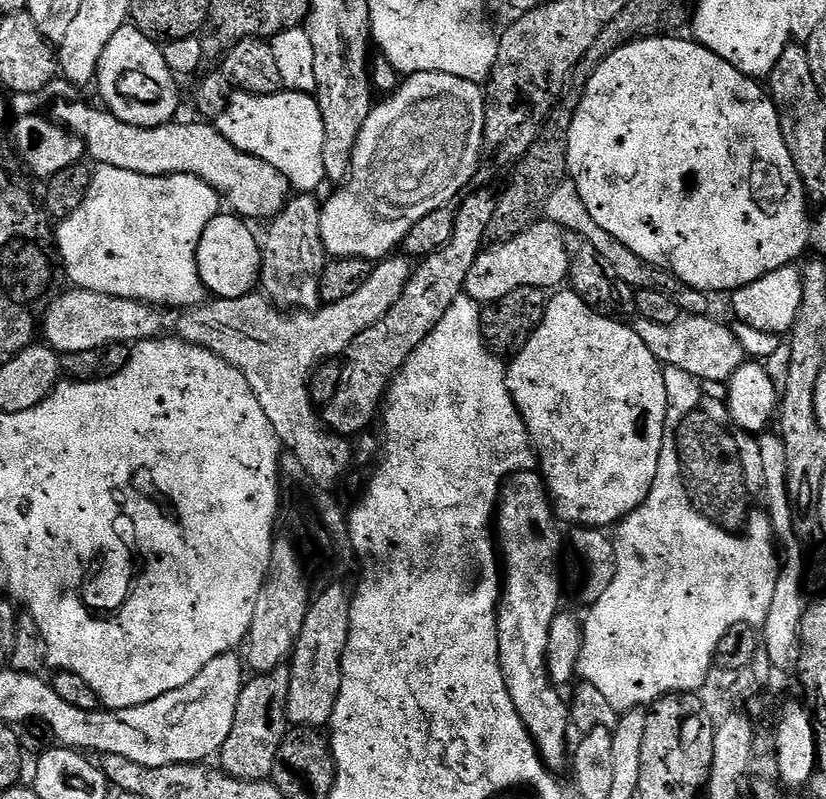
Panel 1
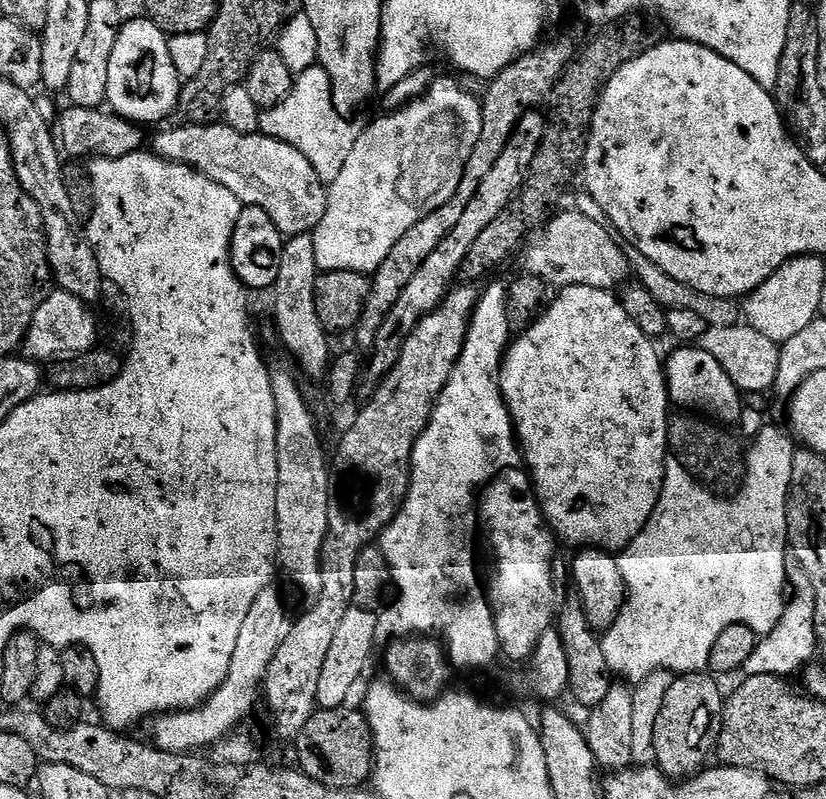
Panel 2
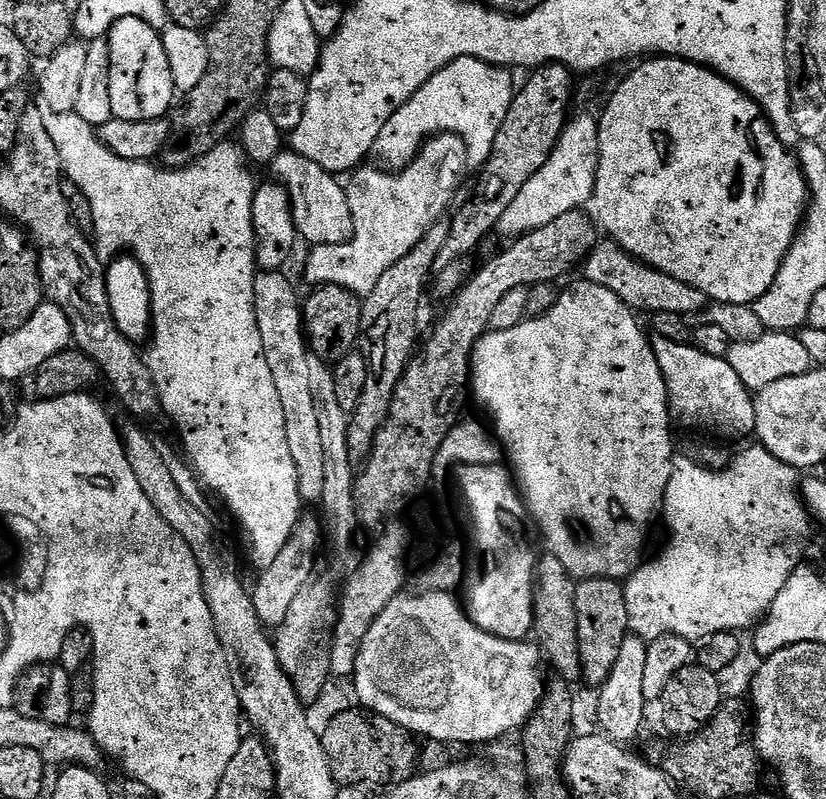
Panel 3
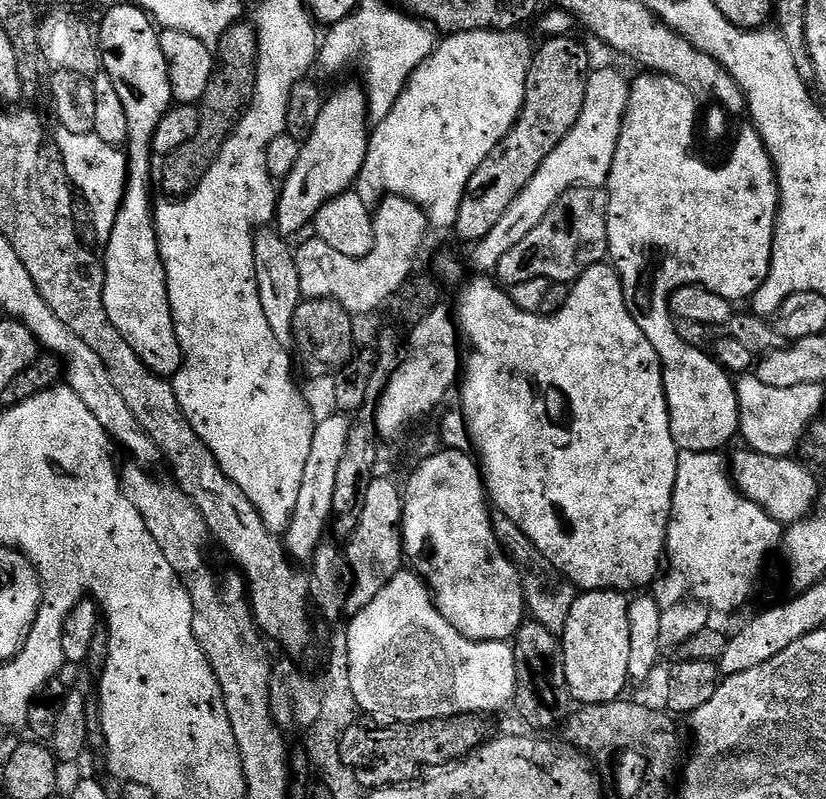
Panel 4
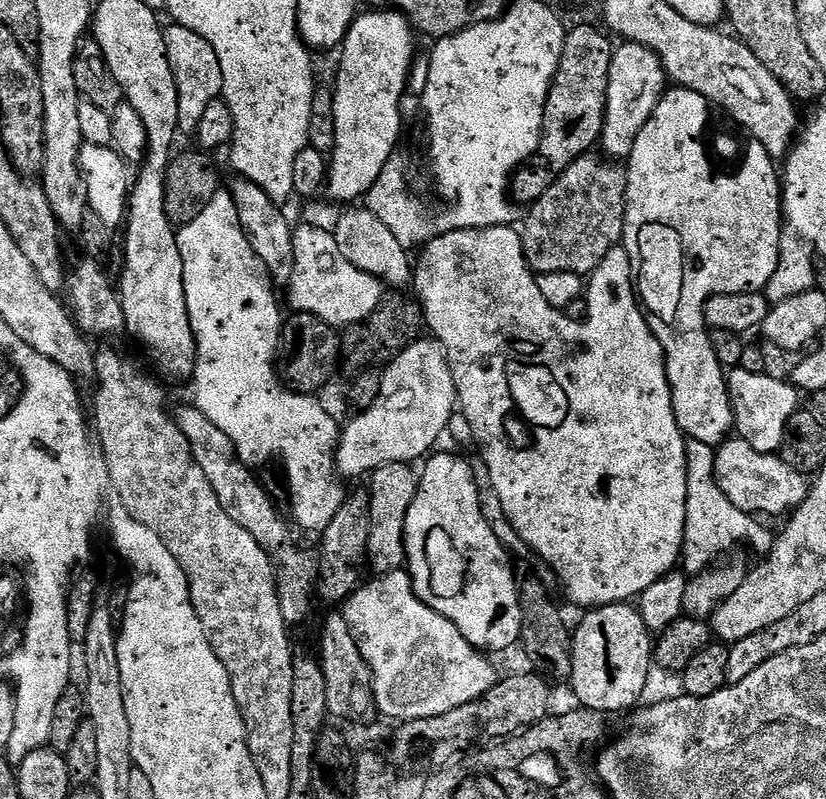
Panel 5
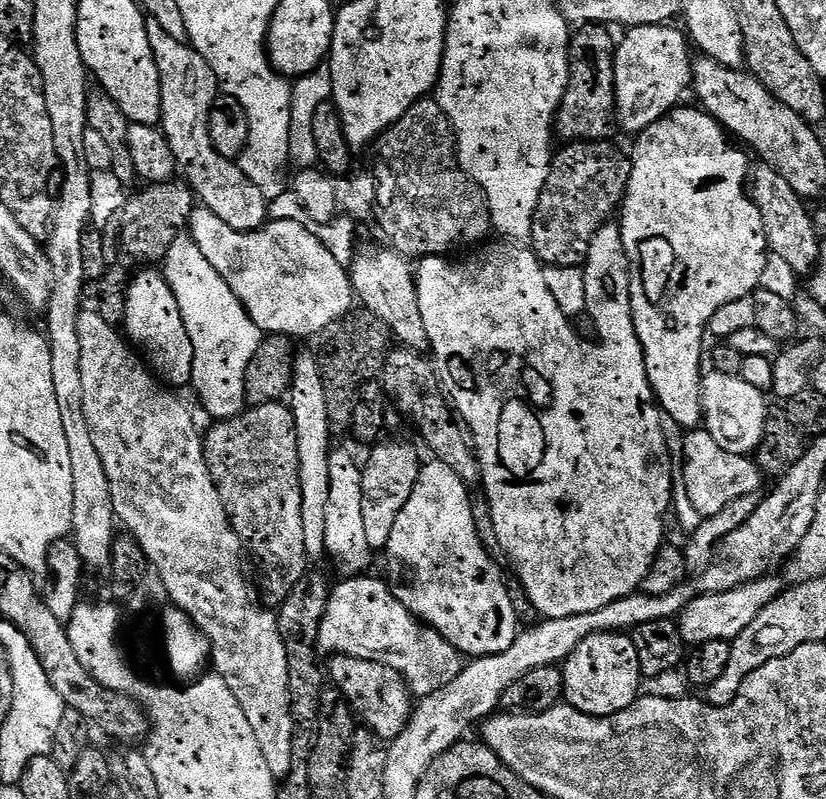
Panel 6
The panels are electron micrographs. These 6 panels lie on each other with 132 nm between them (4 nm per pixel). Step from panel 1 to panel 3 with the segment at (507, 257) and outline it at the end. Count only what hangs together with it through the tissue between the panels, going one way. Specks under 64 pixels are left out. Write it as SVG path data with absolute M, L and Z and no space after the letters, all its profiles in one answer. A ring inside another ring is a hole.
M611 238L601 239L589 251L583 261L583 268L585 281L606 286L622 298L624 305L640 314L643 312L648 312L647 314L665 312L666 314L678 314L685 318L692 318L710 304L708 296L702 290L636 259Z

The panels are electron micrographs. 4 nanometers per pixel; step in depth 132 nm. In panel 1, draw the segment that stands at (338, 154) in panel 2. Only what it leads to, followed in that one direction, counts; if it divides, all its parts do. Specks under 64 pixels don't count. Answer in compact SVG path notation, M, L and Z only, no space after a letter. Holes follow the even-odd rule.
M239 90L233 91L225 112L214 120L214 127L238 151L262 158L270 166L278 169L297 193L319 193L319 188L328 180L323 161L323 150L326 145L326 123L323 121L319 103L311 92L281 90L272 96L255 96L252 93Z

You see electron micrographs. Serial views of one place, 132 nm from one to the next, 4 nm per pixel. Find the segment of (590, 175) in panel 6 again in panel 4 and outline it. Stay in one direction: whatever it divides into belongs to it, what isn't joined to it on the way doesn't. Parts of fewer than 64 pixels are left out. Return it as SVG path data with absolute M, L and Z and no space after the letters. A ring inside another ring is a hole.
M576 187L562 194L558 198L557 204L542 218L542 222L539 222L538 226L522 239L522 242L502 256L502 260L498 262L494 272L499 283L504 286L525 284L534 278L546 278L555 283L557 280L558 283L568 286L579 280L586 269L601 263L607 256L608 193L603 187Z

